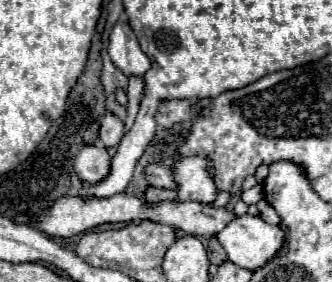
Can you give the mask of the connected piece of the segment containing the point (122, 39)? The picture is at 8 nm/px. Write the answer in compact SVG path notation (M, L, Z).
M118 21L110 33L108 55L124 75L142 77L150 67L150 59L142 53L132 27L124 21Z

